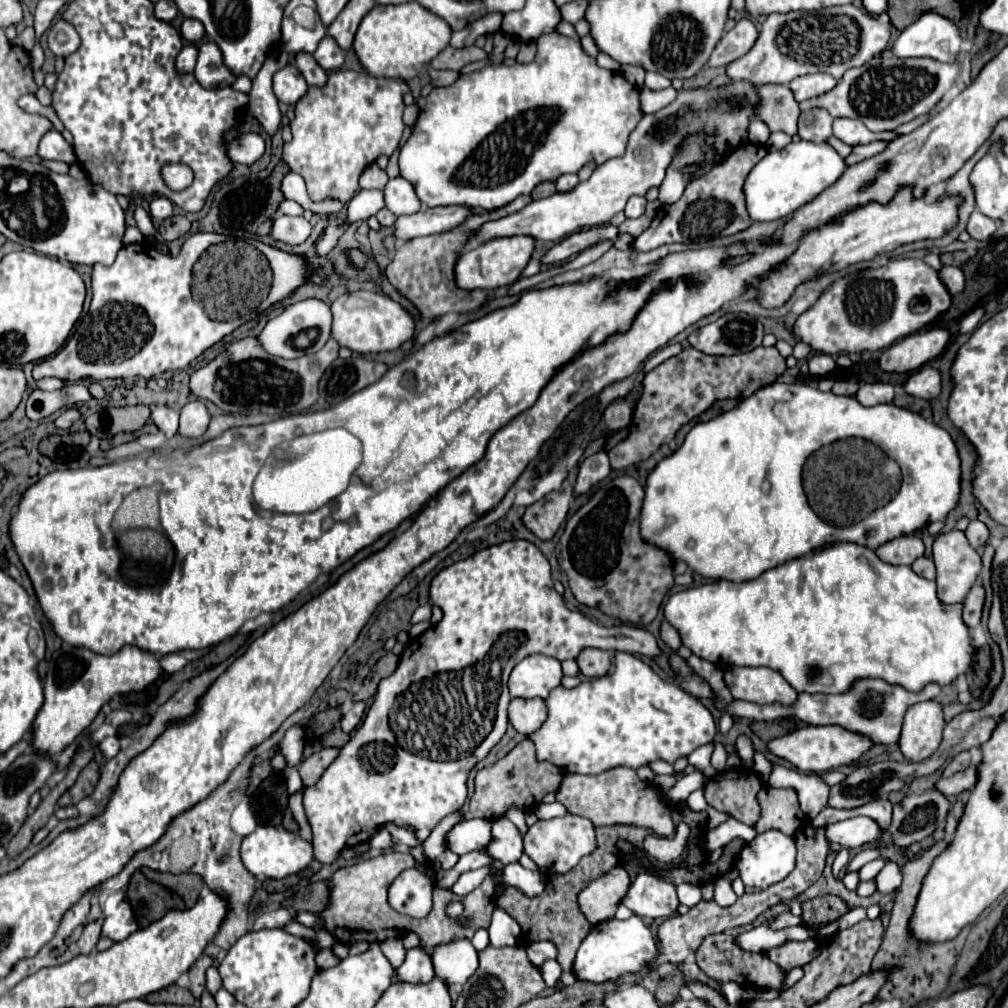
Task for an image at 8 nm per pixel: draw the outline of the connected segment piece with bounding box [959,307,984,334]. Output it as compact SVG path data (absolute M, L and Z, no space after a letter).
M978 308L975 311L971 312L970 314L963 317L963 319L960 322L960 333L971 333L975 330L975 328L978 326L981 318L984 315L984 308Z

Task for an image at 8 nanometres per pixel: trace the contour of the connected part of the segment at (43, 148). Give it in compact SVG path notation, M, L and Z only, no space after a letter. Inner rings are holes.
M48 130L44 134L44 138L40 140L38 156L44 158L44 160L58 160L58 162L66 162L66 164L74 164L76 162L72 146L56 130Z

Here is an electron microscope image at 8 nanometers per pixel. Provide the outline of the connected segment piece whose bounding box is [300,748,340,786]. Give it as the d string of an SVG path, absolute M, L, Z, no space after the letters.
M322 748L320 752L314 752L310 758L300 762L300 776L304 786L312 786L320 780L320 776L324 774L324 770L336 760L338 756L338 748Z

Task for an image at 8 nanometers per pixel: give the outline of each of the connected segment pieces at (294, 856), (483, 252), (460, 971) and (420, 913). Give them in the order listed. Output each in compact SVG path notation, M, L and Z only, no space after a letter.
M258 826L252 834L248 834L242 840L242 862L244 866L256 874L256 876L264 876L264 878L286 878L290 874L296 874L304 868L308 868L314 860L314 850L312 850L312 842L304 840L300 834L288 832L282 826Z
M508 236L508 238L494 238L490 242L478 244L472 250L464 252L456 262L456 282L464 290L474 288L500 288L514 284L522 270L526 268L532 252L534 252L536 240L530 236Z
M470 940L438 946L432 954L434 970L446 984L464 984L478 970L478 952Z
M408 870L406 878L398 878L390 886L388 902L402 914L424 918L432 908L432 874Z

